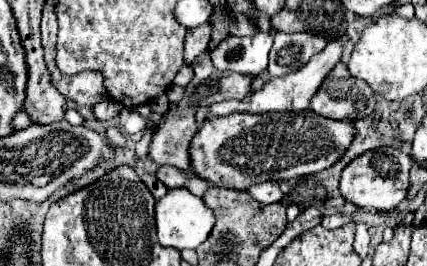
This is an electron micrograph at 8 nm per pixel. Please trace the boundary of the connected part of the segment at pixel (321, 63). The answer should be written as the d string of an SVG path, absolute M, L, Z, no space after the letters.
M341 35L325 45L321 53L317 53L309 63L305 63L301 69L295 73L289 73L285 77L265 77L265 85L259 91L253 91L247 99L231 99L231 101L221 101L211 105L213 115L233 115L233 113L269 113L269 111L305 111L313 99L313 95L319 91L323 79L329 75L329 71L341 61L343 45L349 41L349 35Z

